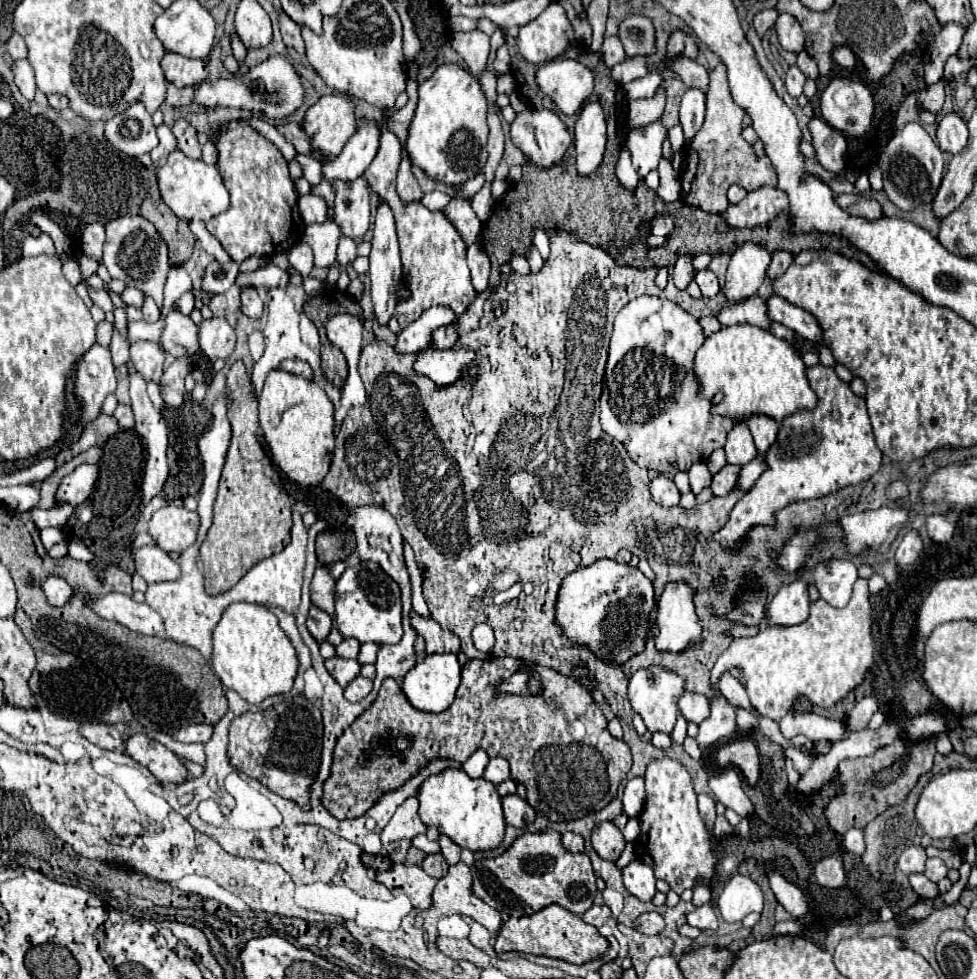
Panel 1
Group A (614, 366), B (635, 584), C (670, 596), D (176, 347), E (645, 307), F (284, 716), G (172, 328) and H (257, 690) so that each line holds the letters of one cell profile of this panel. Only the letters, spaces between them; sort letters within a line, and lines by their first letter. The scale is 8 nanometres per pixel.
A E
B
C
D G
F
H

